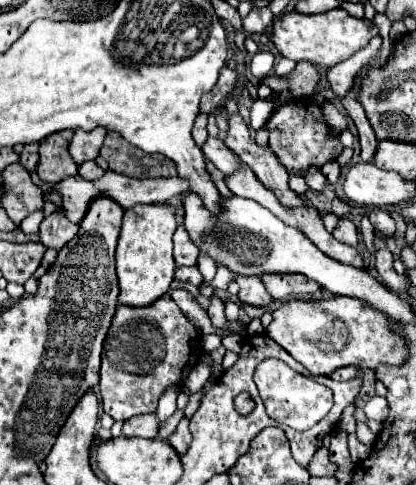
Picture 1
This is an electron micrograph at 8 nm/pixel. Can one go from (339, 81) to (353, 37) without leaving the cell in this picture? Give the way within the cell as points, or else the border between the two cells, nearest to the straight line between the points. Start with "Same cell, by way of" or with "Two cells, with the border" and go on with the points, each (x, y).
Two cells, with the border (330, 68), (344, 62), (346, 59), (352, 58), (352, 55), (359, 53), (364, 47), (369, 46), (371, 40), (379, 34)

